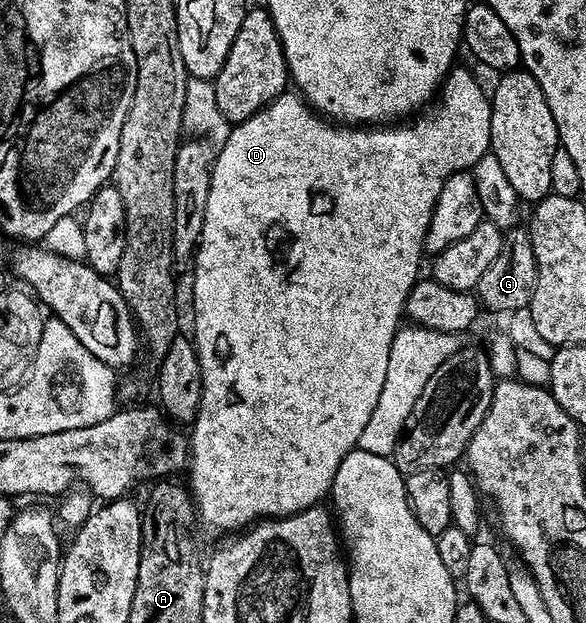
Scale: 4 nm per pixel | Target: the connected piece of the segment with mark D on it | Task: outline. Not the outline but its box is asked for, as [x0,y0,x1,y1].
[187,65,491,536]

